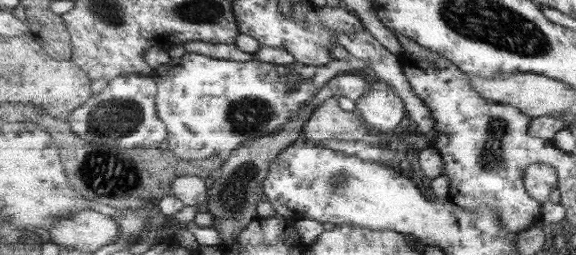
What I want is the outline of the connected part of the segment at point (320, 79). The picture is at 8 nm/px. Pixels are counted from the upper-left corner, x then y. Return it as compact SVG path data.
M185 52L182 57L172 59L169 66L151 74L158 81L158 115L170 131L166 147L183 160L226 156L254 138L279 132L330 80L351 69L355 69L355 63L350 59L334 59L325 66L307 66L297 61L280 65L257 59L249 62L219 60L204 54Z

